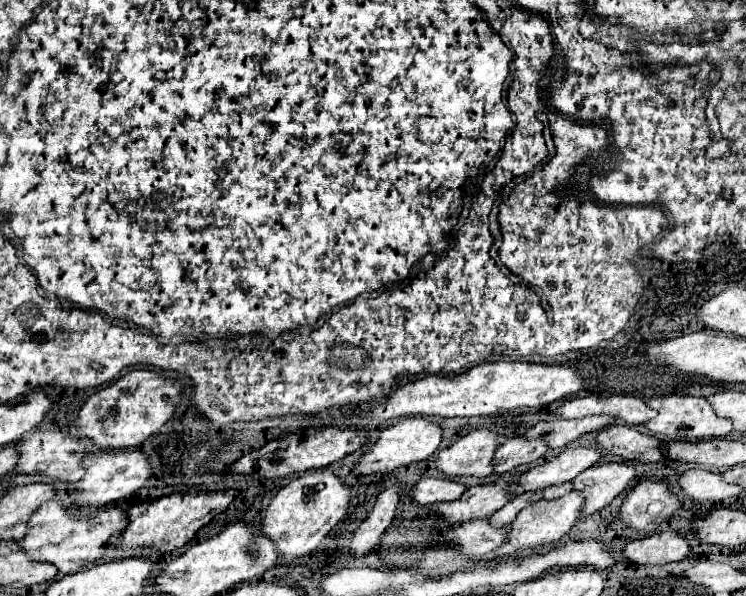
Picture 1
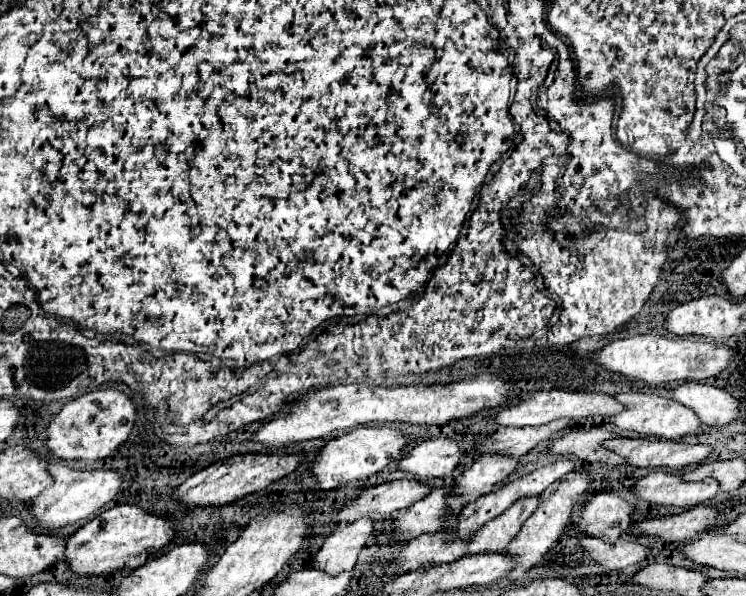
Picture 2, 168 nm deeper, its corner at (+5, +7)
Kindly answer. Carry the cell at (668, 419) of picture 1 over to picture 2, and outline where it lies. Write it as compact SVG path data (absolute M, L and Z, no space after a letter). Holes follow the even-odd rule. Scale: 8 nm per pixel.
M617 394L615 398L625 406L625 410L613 416L613 424L619 426L621 430L633 432L635 436L659 436L667 440L677 440L677 438L697 432L699 426L703 424L691 408L671 398L663 398L655 394Z

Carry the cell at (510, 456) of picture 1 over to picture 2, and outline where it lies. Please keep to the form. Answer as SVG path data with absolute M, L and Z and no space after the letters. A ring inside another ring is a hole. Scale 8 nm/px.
M483 454L479 456L469 470L457 476L455 492L457 496L449 498L449 508L459 512L467 502L475 502L475 498L493 490L493 484L505 480L519 464L519 458L509 454Z

